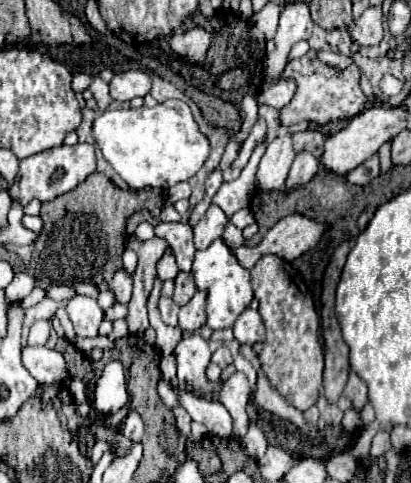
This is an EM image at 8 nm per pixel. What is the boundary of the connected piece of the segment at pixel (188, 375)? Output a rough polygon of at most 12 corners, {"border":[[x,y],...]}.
{"border":[[198,333],[176,345],[178,379],[200,399],[216,403],[222,381],[210,381],[212,357]]}

